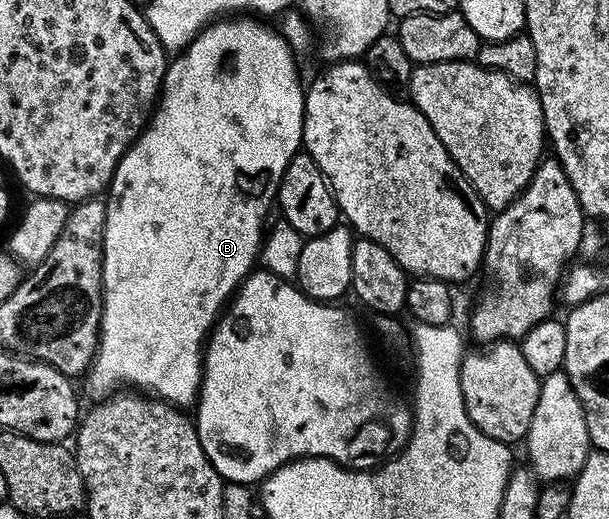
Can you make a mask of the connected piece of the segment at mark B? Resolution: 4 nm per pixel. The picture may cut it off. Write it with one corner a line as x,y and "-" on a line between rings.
218,18
208,24
184,52
176,53
168,61
153,115
149,117
149,123
137,141
123,154
107,189
107,222
101,247
101,339
97,355
93,357
83,380
86,390
97,396
93,398
104,398
122,386
128,386
174,406
192,405
196,401
197,393
201,391
203,349
209,334
218,316
232,300
234,292
254,271
261,255
263,233
267,228
265,215
269,207
274,207
277,187
283,178
283,170
287,170
287,162
291,162
293,155
303,148
301,135
305,117
305,88
297,73
296,58
294,50
276,27
268,28
265,22
257,18

